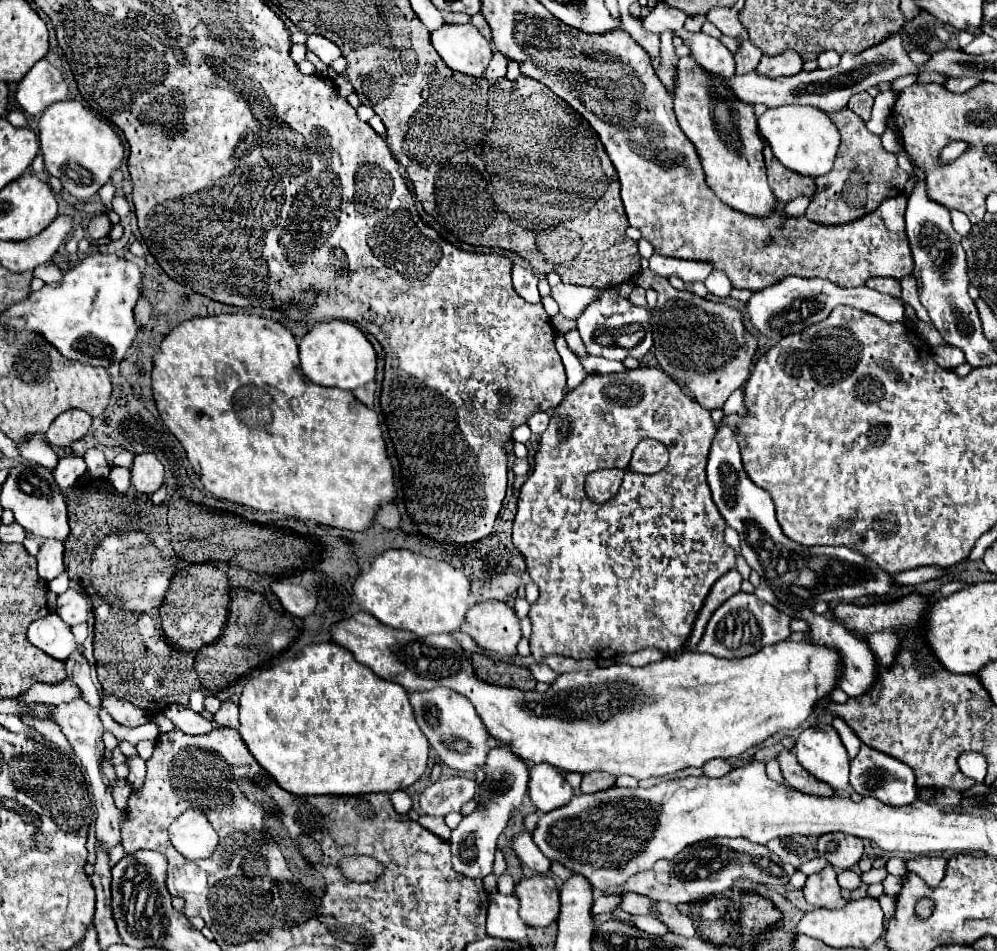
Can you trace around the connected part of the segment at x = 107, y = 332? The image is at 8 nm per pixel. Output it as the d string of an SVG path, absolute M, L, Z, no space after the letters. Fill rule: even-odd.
M90 253L78 265L64 273L62 283L46 285L38 293L2 315L6 329L34 329L46 337L56 349L74 361L96 367L122 363L126 351L134 345L142 327L136 323L134 307L142 295L142 271L136 263L116 255Z

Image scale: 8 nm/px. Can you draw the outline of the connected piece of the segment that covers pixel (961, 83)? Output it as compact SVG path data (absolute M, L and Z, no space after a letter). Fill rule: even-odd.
M948 79L946 83L944 83L944 87L948 89L948 91L952 91L952 93L964 93L964 91L968 91L968 89L972 89L974 85L978 85L980 81L974 81L974 79Z

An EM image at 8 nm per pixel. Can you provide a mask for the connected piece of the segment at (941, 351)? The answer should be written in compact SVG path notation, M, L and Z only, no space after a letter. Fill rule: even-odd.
M940 345L940 347L934 347L932 349L932 359L940 365L940 367L946 367L946 369L954 369L962 363L966 363L964 359L964 353L952 345Z

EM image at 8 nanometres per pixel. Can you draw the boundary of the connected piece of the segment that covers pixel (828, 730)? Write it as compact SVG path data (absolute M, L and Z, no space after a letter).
M816 725L816 727L804 729L796 739L796 755L798 755L798 763L808 773L812 773L816 779L828 783L836 793L844 793L850 789L850 781L848 781L850 759L848 759L846 747L842 745L842 741L832 725Z

